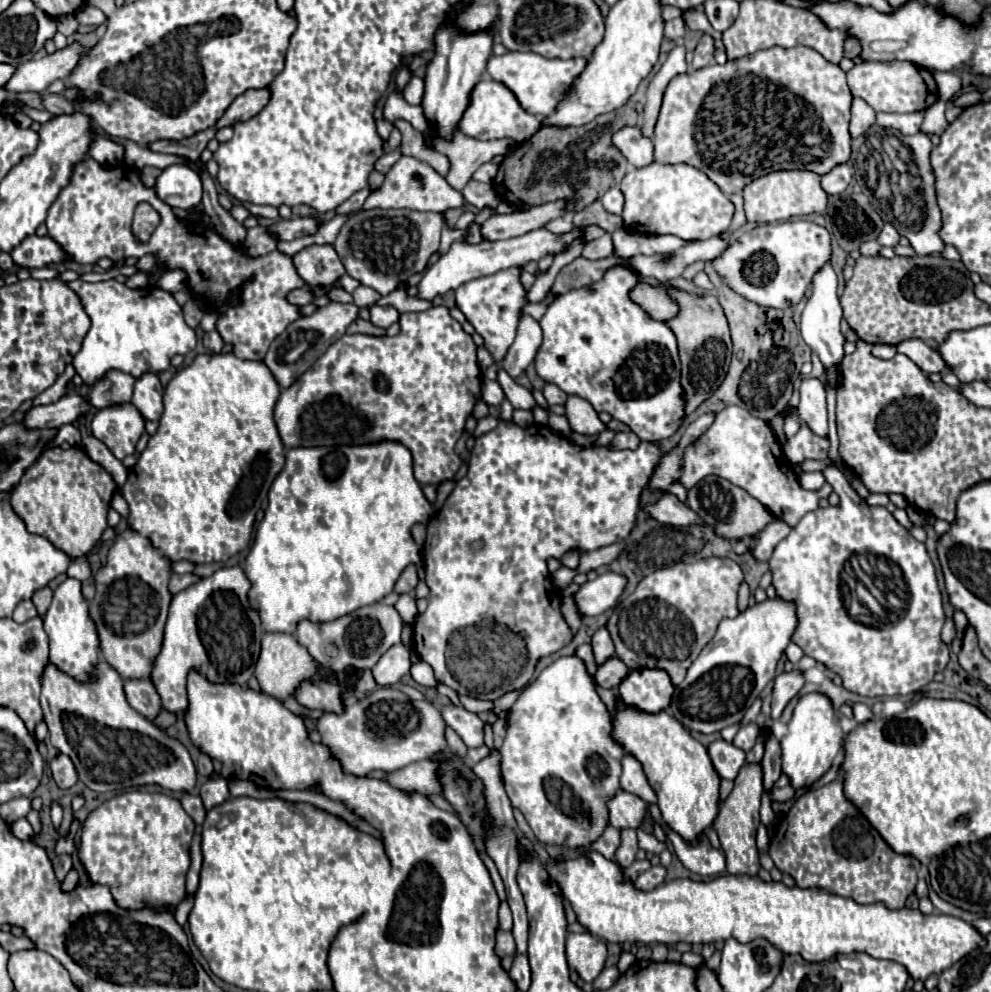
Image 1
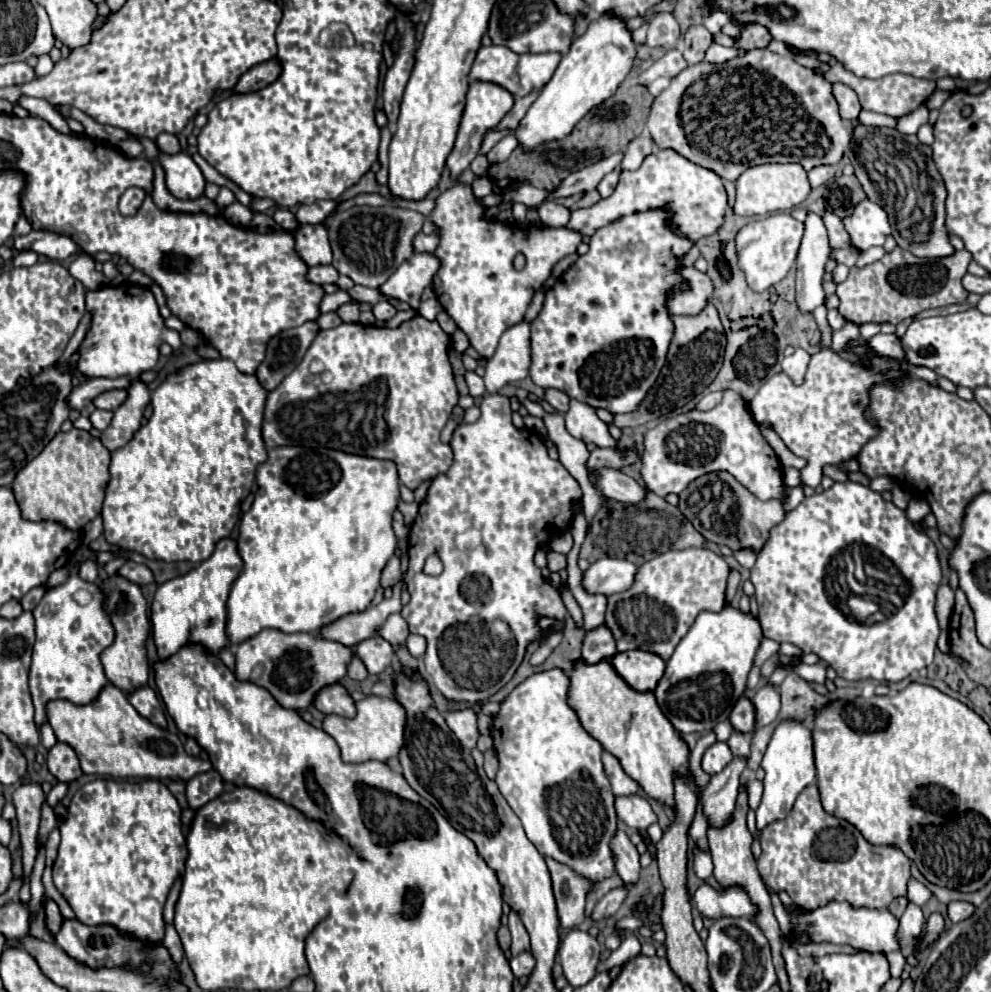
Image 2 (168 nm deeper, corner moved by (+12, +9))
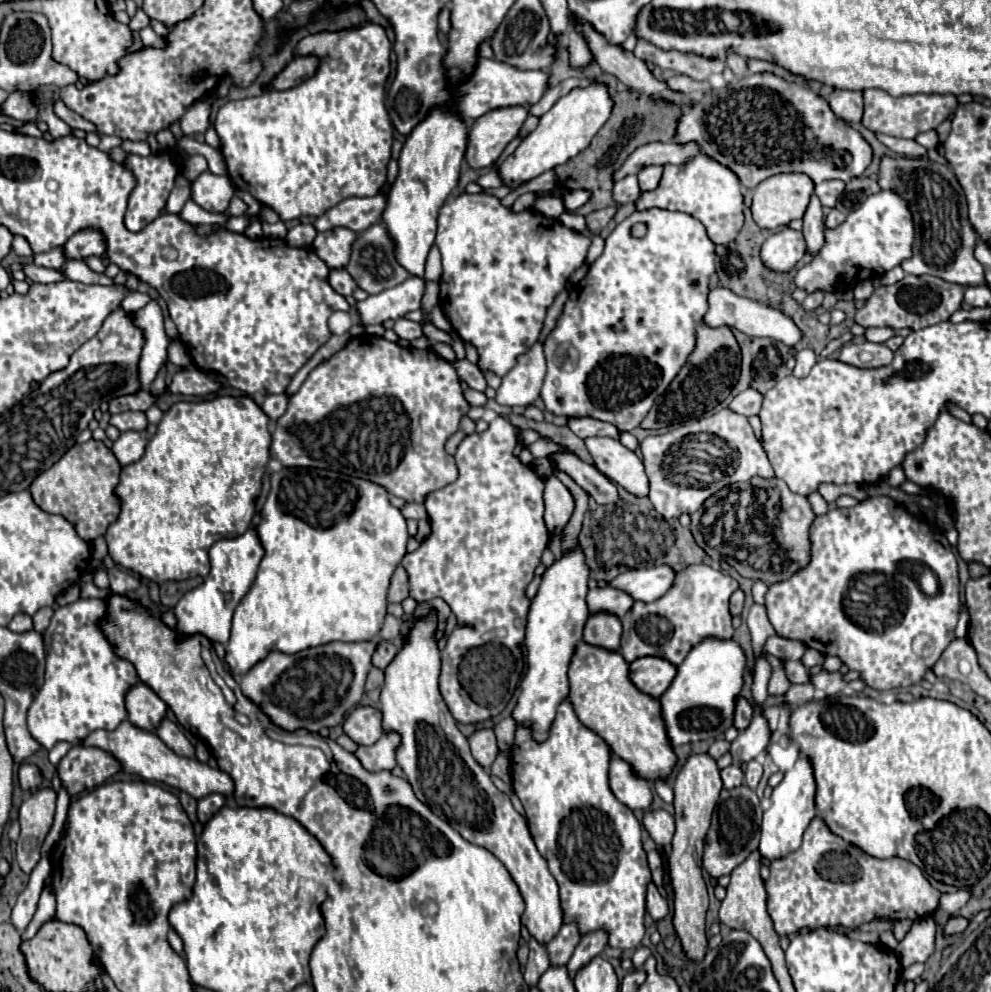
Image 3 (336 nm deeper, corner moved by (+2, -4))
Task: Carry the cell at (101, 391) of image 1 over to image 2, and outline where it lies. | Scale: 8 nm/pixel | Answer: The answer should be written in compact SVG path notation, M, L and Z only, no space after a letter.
M114 389L114 391L106 391L104 395L98 395L98 397L94 399L94 405L96 405L98 409L114 411L114 409L118 409L118 407L126 401L126 397L128 397L126 391L118 391L118 389Z

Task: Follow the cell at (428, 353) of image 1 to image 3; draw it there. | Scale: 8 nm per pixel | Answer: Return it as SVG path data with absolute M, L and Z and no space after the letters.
M362 334L336 352L326 362L318 364L300 390L290 396L288 410L276 420L272 432L270 458L280 460L284 466L312 466L330 468L348 476L372 480L388 488L390 494L406 502L424 502L424 498L452 484L458 478L454 456L446 454L446 440L458 430L460 418L466 416L470 404L466 402L460 378L442 356L416 348L400 348L380 336Z

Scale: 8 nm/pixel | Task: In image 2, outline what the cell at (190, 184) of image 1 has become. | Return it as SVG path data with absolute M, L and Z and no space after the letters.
M186 153L160 155L160 163L166 173L166 185L178 199L198 199L204 195L206 179L200 167Z

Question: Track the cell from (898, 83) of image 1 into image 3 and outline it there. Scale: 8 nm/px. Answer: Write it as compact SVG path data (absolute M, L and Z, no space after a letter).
M864 90L864 118L862 124L876 134L890 134L898 138L916 138L920 132L938 128L958 102L952 94L910 94L910 96L890 96L882 90Z

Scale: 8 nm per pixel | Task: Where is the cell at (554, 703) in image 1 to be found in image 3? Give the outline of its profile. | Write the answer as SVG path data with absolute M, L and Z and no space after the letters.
M564 700L560 706L558 706L558 712L556 712L556 718L550 726L550 732L548 732L548 738L544 742L538 742L534 738L534 730L532 726L526 726L526 724L520 724L516 728L516 736L514 736L514 744L512 744L512 786L514 786L514 792L516 796L520 798L522 806L524 806L524 812L526 812L526 820L528 820L528 826L530 826L530 834L538 846L538 850L546 850L544 852L544 858L550 866L550 872L552 876L556 878L558 886L560 886L560 900L562 900L562 910L564 910L564 920L570 922L578 922L578 928L582 934L586 932L592 932L592 930L598 930L598 928L604 928L608 930L610 938L608 938L608 944L612 948L636 948L640 944L640 940L644 938L644 914L646 914L646 884L650 882L650 870L648 870L648 864L646 864L646 852L642 850L642 842L640 842L640 822L636 820L636 816L632 814L630 808L626 808L622 802L616 800L616 796L612 794L610 786L608 786L608 762L610 762L610 748L608 744L598 736L594 734L592 730L588 730L574 714L574 708L570 704L570 700Z

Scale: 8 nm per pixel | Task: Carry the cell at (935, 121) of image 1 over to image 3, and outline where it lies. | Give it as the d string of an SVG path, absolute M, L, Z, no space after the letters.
M878 134L878 138L882 144L886 144L896 154L904 154L904 156L924 156L926 154L926 148L920 146L916 140L906 140L906 138L896 138L896 136L886 136L886 134Z

